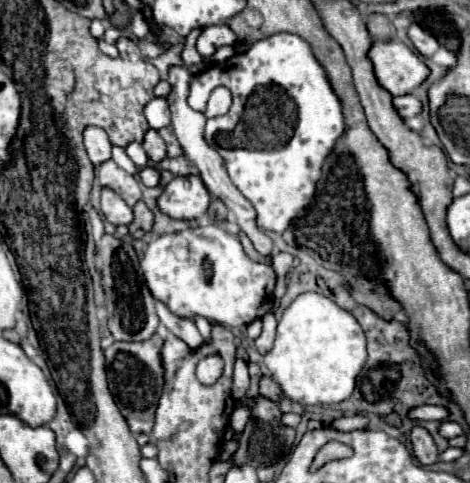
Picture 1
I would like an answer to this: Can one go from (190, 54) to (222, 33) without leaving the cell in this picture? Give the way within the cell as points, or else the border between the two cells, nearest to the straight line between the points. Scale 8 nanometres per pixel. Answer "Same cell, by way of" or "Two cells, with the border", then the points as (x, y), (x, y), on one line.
Two cells, with the border (201, 29), (200, 35), (198, 36), (196, 42), (196, 48), (198, 49), (200, 56), (202, 57)

